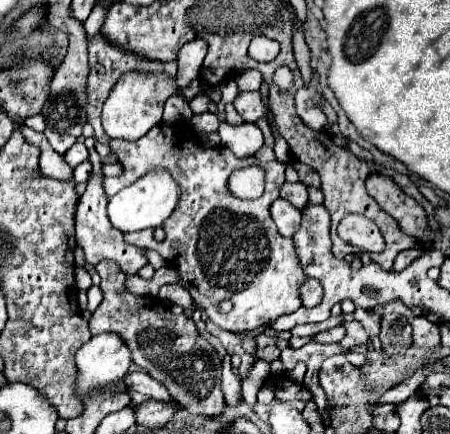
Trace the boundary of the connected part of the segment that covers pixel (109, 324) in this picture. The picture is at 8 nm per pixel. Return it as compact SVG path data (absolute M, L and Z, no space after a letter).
M102 259L96 265L98 275L102 277L100 289L104 299L100 307L92 313L90 333L98 335L104 331L122 333L124 341L132 349L132 361L160 381L168 393L198 415L216 415L224 407L222 395L222 359L216 349L198 333L196 323L182 315L174 315L170 307L158 297L134 295L126 289L126 275L116 261Z

